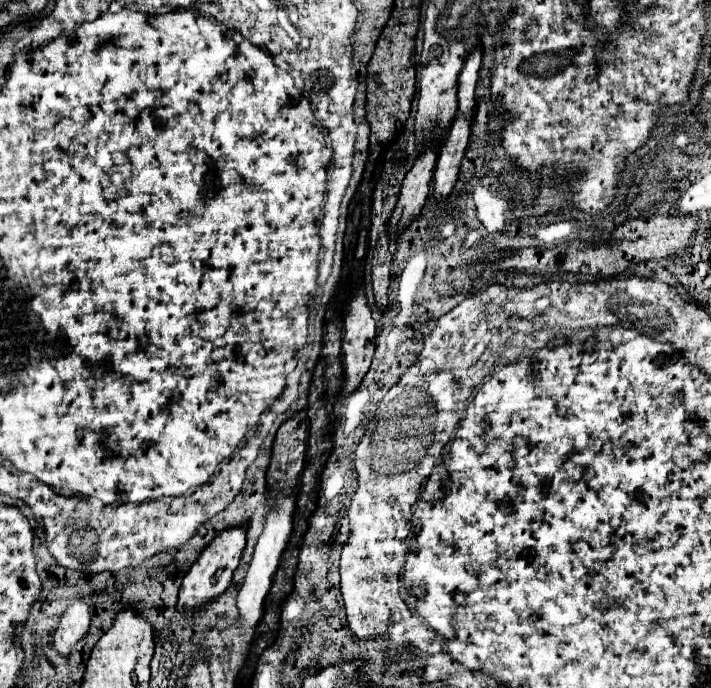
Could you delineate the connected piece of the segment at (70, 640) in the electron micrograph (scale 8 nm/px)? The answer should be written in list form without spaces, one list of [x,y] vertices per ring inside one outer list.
[[[76,598],[60,616],[60,626],[54,632],[54,648],[62,656],[68,656],[74,650],[74,644],[88,632],[88,626],[90,606],[82,598]]]

